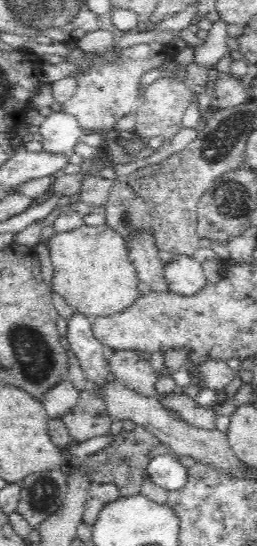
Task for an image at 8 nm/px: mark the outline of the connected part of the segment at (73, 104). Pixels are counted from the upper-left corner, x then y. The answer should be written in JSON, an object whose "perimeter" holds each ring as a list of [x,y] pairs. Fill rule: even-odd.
{"perimeter":[[[139,43],[131,45],[121,50],[121,53],[113,60],[113,62],[97,62],[92,64],[87,72],[77,78],[76,90],[73,96],[67,102],[58,105],[61,112],[73,115],[80,125],[80,128],[91,134],[104,133],[112,136],[115,133],[116,122],[119,118],[123,118],[129,112],[136,111],[140,104],[140,97],[143,92],[140,90],[141,78],[153,70],[159,68],[165,60],[173,60],[179,51],[170,43]]]}

